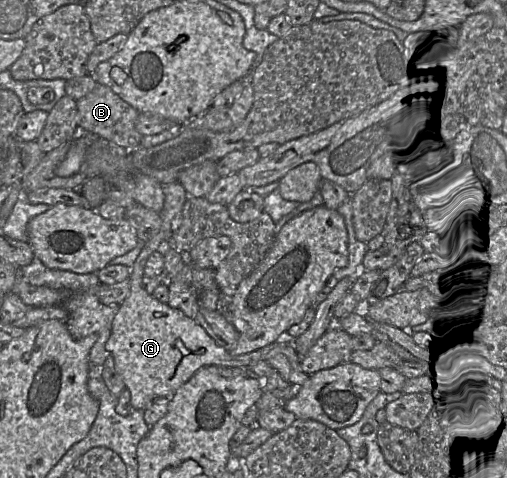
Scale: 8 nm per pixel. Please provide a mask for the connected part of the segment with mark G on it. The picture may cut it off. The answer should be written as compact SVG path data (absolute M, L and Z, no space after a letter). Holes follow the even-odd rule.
M178 182L162 185L165 196L163 209L159 212L162 225L159 232L147 241L138 255L130 274L130 292L126 299L119 306L119 311L114 317L111 327L111 334L106 343L107 351L113 356L116 368L124 380L124 384L131 394L131 405L134 409L145 410L150 407L153 400L157 397L170 398L174 392L185 384L198 370L206 366L222 367L249 367L258 361L267 360L267 355L277 345L277 342L267 345L256 351L233 356L222 346L218 345L199 325L195 319L187 317L181 310L170 307L168 304L161 303L149 294L143 286L145 263L149 256L159 248L171 245L171 238L177 222L180 219L184 204L188 198L185 188ZM176 340L181 340L185 349L190 352L183 355L176 345Z

